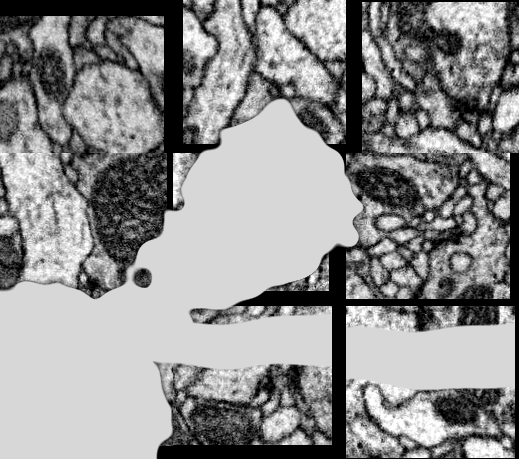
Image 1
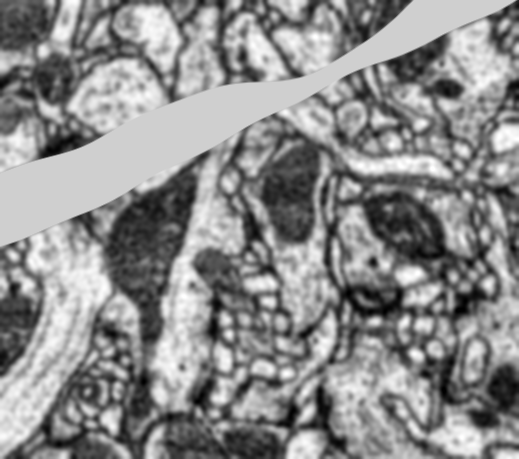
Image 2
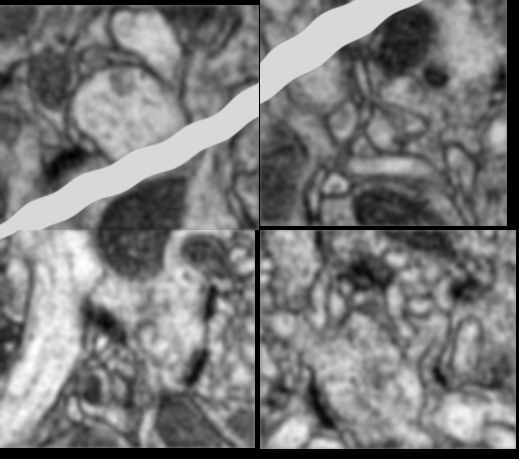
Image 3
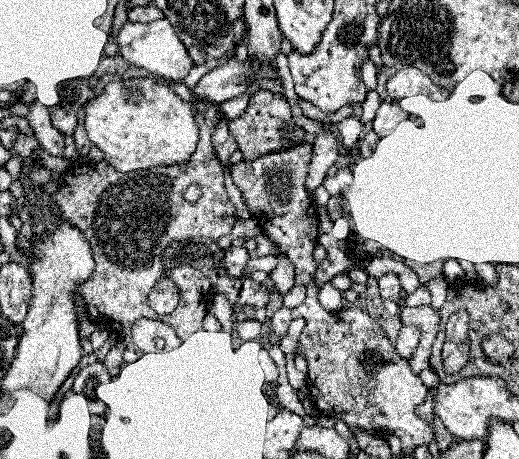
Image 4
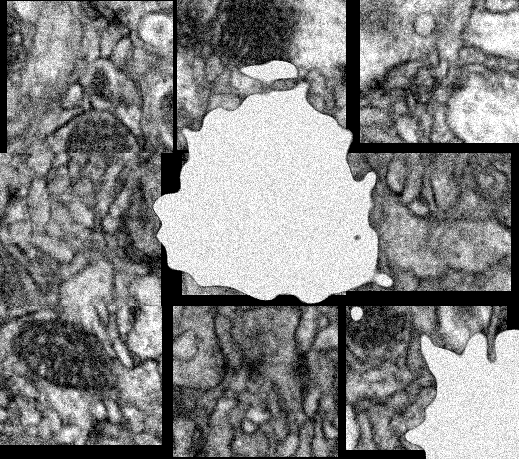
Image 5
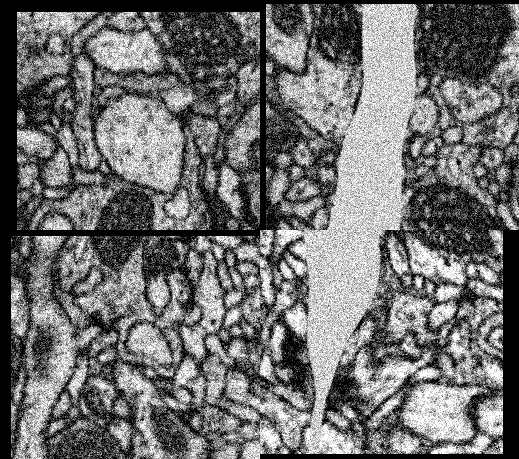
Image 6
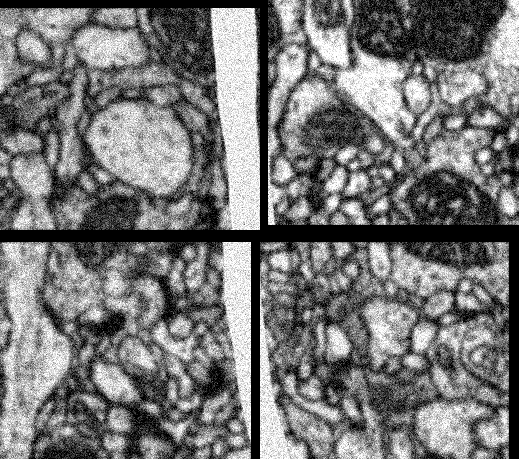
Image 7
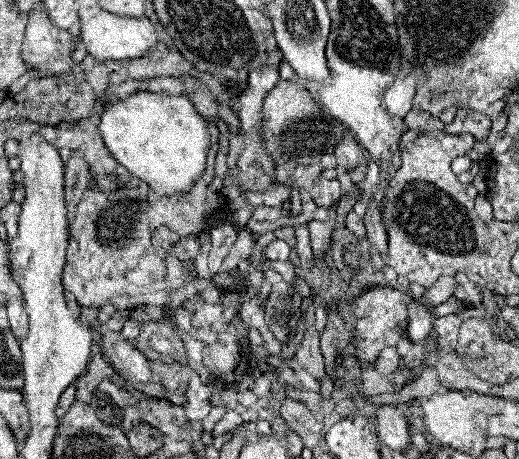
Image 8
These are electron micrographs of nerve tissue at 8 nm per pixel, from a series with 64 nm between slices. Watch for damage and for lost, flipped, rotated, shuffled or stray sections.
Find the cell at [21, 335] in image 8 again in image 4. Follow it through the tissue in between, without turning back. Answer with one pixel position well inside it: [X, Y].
[13, 284]

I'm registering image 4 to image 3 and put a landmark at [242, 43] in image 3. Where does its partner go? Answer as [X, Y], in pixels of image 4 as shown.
[252, 55]

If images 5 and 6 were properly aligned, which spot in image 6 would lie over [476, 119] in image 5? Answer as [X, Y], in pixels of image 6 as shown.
[115, 139]

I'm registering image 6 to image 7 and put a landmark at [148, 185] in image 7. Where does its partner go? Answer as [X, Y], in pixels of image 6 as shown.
[151, 186]

